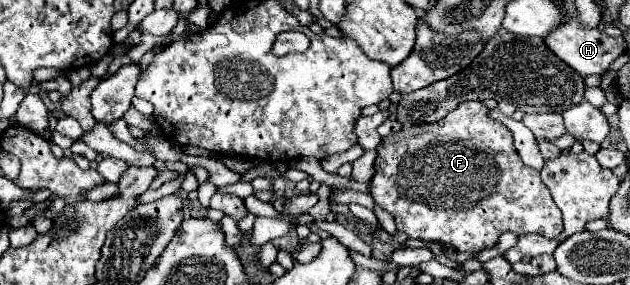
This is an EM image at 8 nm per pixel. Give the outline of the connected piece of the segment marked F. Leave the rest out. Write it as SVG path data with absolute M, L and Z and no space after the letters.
M482 101L460 103L438 123L400 129L384 137L376 153L370 195L378 207L394 217L398 231L406 233L410 239L438 239L454 245L462 253L494 247L504 231L516 235L544 233L550 239L562 233L560 209L540 181L540 173L522 163L512 133L502 123L488 117L488 109Z

